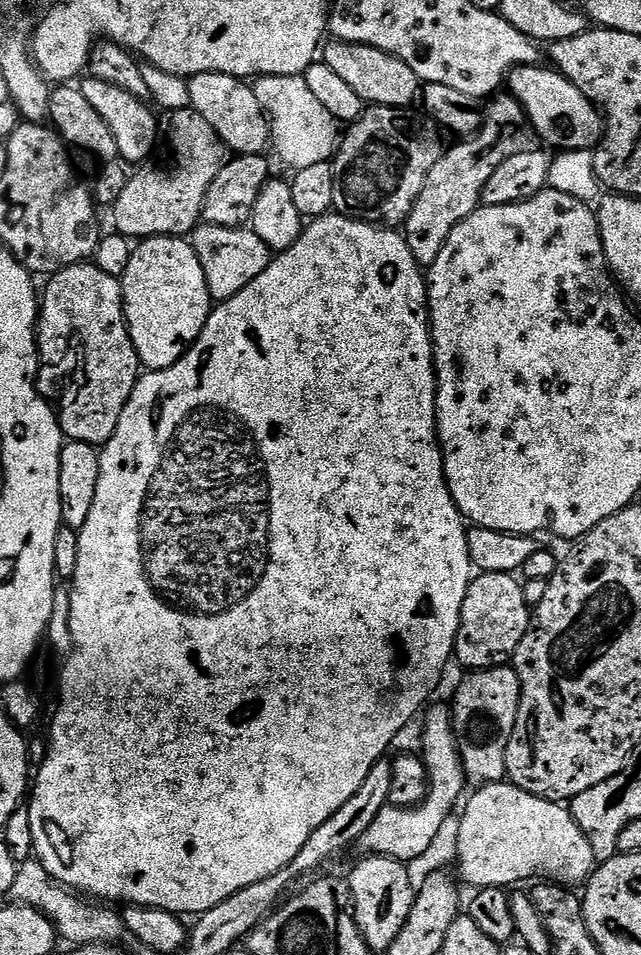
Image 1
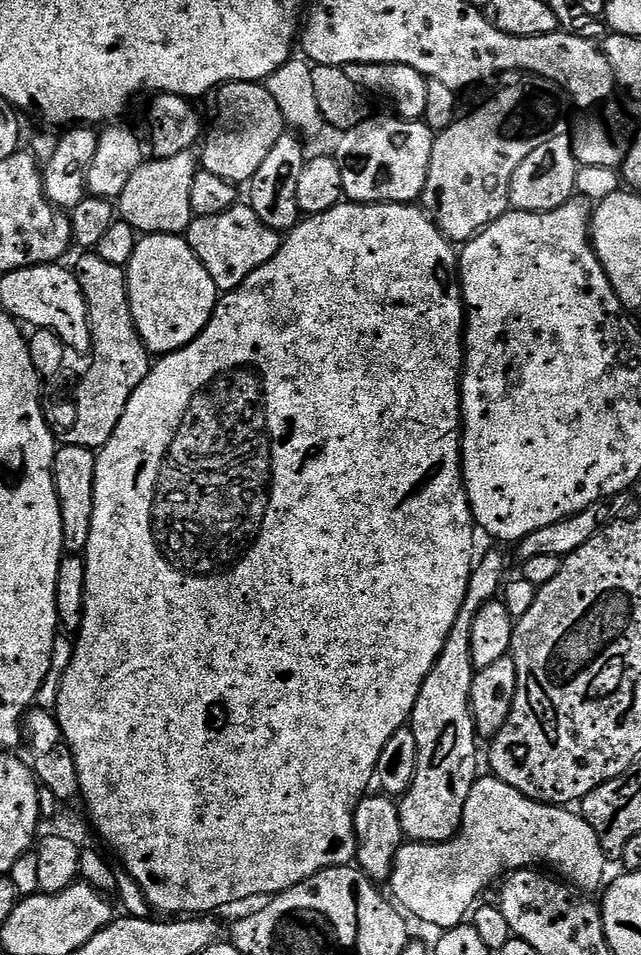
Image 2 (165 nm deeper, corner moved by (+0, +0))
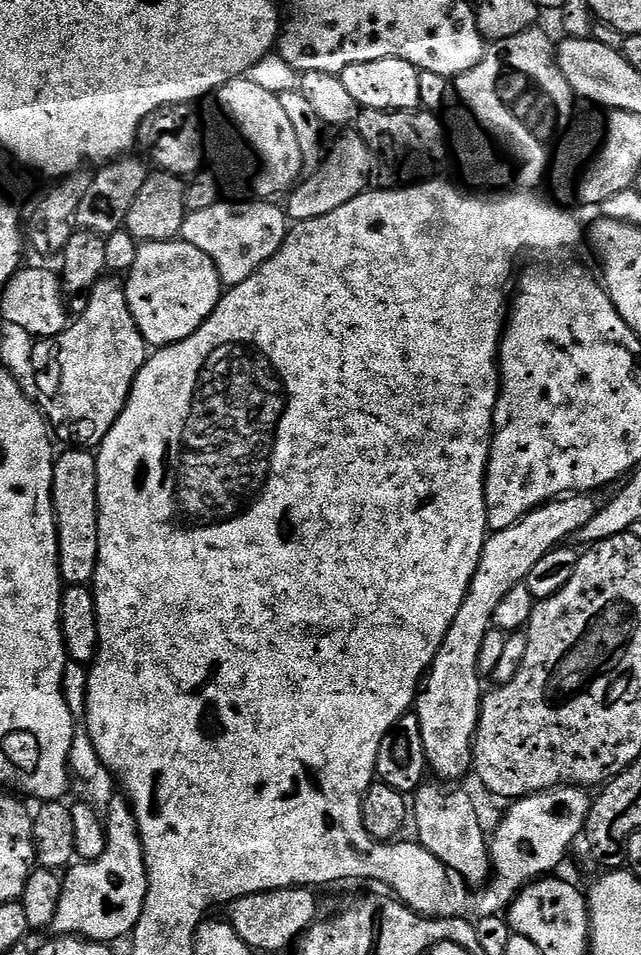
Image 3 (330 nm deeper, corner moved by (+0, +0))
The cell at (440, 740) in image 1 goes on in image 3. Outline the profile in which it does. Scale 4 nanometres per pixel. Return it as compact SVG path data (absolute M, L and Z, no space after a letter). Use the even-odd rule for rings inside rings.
M569 494L550 500L535 508L533 512L529 512L527 516L523 516L514 526L501 532L492 532L485 539L482 558L470 582L470 590L462 602L462 610L458 610L458 618L454 618L436 659L433 660L431 669L423 681L422 691L414 701L414 715L420 720L422 746L426 750L431 775L432 772L436 775L433 777L444 782L456 782L459 781L456 780L459 776L464 776L467 772L469 775L473 767L472 742L476 738L476 727L480 725L482 703L482 691L480 692L482 677L478 670L478 654L482 650L482 638L486 638L488 629L493 627L492 619L494 610L498 610L498 602L502 602L502 598L506 598L506 594L510 594L514 586L525 583L530 570L534 570L534 566L538 566L538 562L546 558L546 554L561 547L567 541L564 540L567 536L575 537L582 530L582 526L586 526L586 522L594 518L594 514L598 511L598 503L596 504L594 497L595 495L592 494Z

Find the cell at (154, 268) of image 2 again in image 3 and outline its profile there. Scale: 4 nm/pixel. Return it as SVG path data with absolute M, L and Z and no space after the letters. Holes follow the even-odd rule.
M179 238L149 240L140 244L138 258L134 258L134 266L126 274L124 293L130 306L130 314L134 314L134 322L142 338L153 349L159 350L190 338L190 334L197 332L207 322L208 315L216 309L216 303L220 301L222 285L214 262L210 262L210 258L206 258L206 254L198 250L198 246L190 246Z

